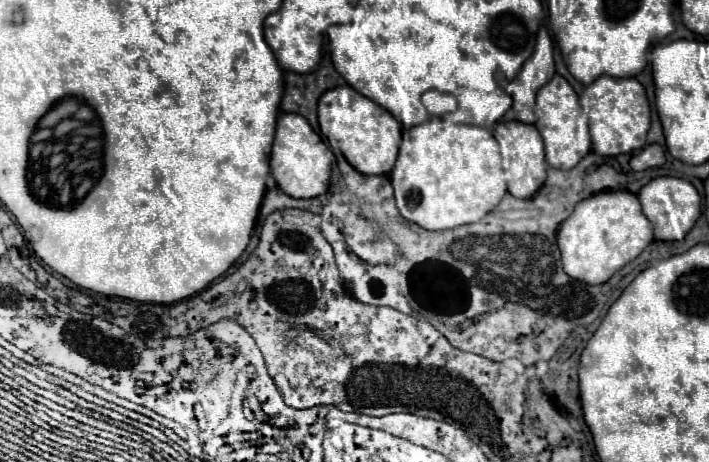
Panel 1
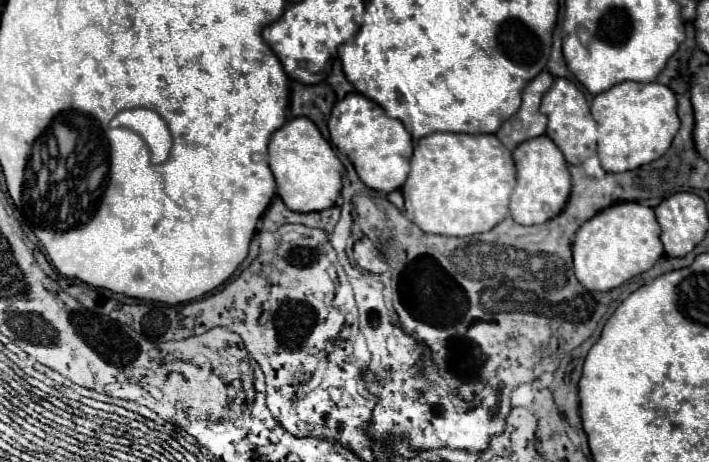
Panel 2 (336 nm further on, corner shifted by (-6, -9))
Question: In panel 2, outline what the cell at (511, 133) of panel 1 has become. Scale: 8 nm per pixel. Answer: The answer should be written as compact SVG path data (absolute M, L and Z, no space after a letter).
M540 135L520 143L514 149L514 161L518 171L518 187L510 201L512 219L520 225L536 225L556 217L570 195L570 173L560 149L546 135Z

